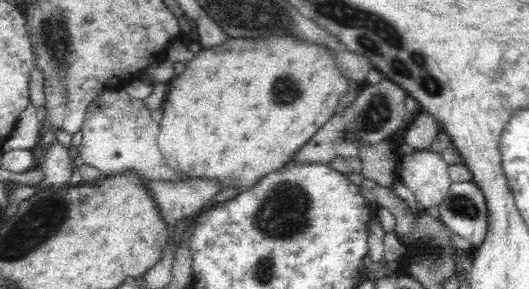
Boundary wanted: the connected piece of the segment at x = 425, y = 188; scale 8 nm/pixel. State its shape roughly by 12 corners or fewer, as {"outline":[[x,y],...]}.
{"outline":[[429,149],[403,153],[398,176],[421,209],[437,206],[452,183]]}

